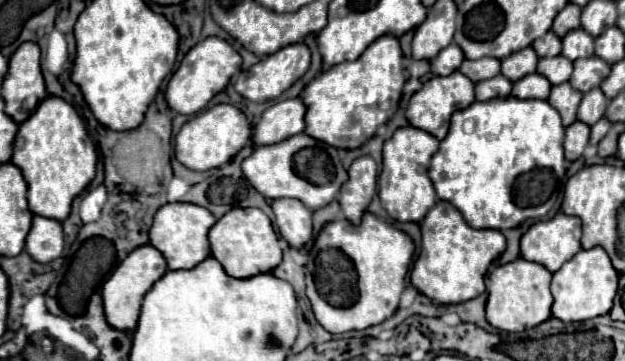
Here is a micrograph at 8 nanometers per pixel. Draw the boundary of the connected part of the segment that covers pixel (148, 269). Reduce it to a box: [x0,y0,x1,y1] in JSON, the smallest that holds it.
[102,244,168,332]

